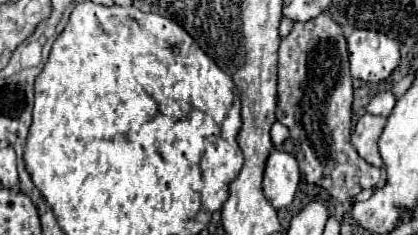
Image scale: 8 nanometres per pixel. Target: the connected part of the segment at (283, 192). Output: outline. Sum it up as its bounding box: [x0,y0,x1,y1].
[263,149,301,209]

